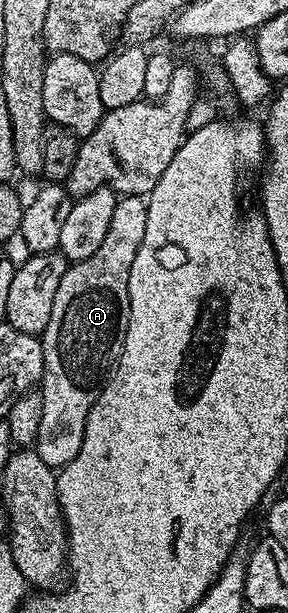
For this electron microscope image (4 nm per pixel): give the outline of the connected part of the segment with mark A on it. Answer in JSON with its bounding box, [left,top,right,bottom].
[34,196,148,471]

